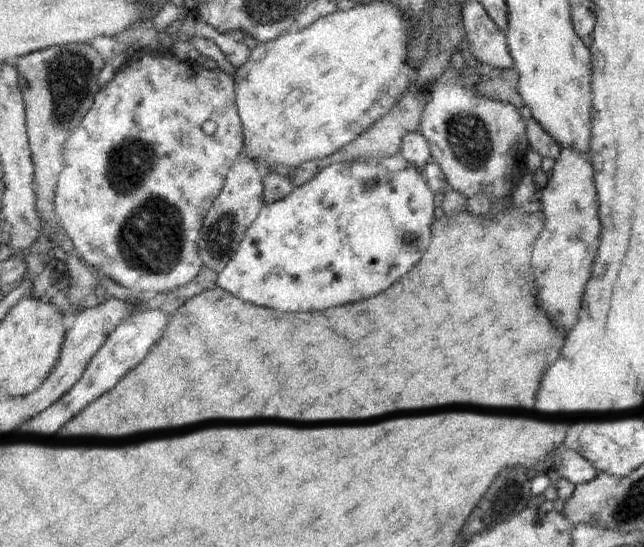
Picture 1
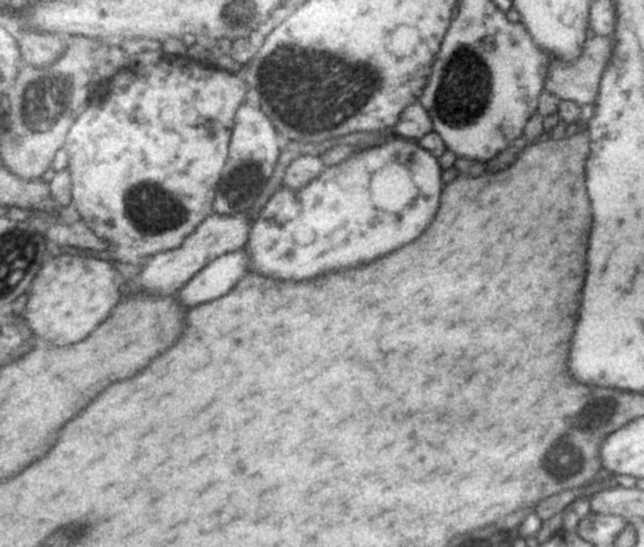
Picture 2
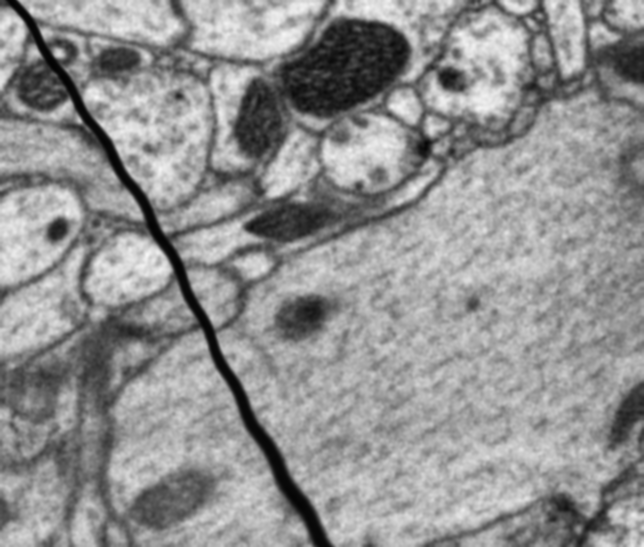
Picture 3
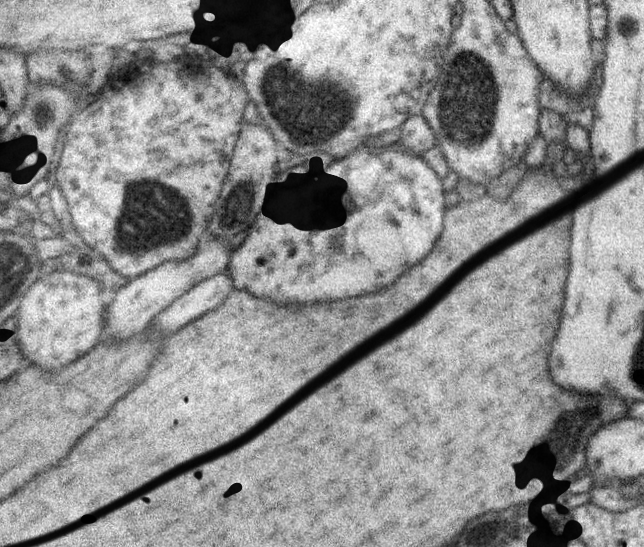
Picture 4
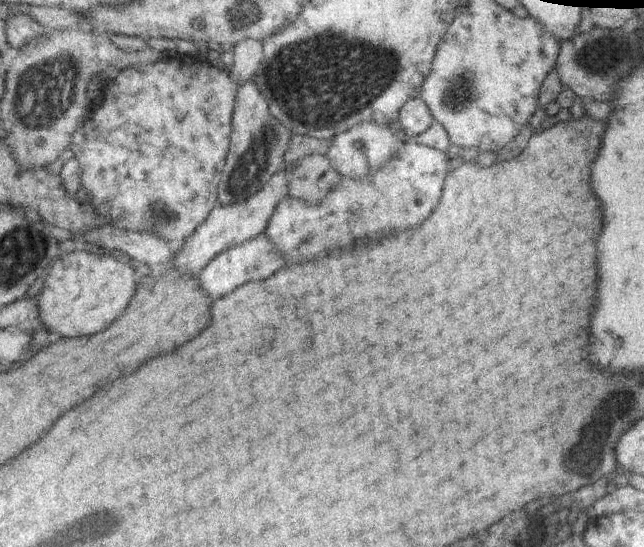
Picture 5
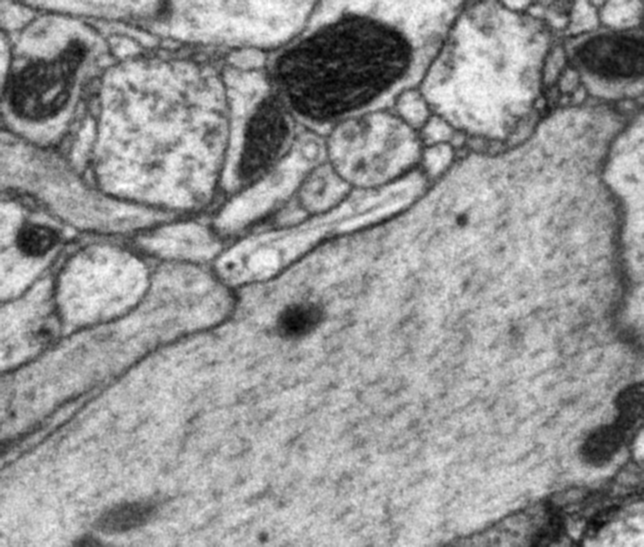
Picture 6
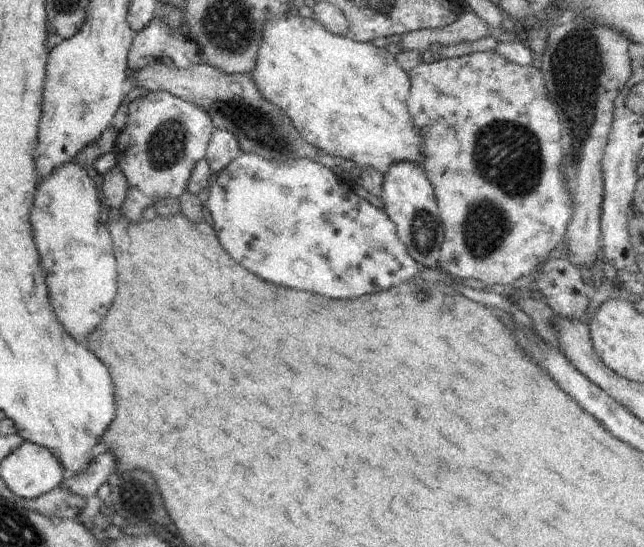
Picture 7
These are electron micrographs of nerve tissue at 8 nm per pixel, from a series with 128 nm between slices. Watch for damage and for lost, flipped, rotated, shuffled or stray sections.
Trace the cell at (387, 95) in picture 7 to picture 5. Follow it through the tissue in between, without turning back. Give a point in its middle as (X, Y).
(363, 49)

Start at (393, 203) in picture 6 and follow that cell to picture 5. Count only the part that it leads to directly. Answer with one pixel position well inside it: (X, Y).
(258, 260)

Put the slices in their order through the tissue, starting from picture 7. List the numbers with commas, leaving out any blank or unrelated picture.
7, 1, 4, 2, 5, 6, 3

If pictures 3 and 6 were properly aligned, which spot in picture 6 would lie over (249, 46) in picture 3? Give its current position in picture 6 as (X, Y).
(257, 41)

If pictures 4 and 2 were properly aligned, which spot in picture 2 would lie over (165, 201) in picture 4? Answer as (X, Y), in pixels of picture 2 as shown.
(162, 196)

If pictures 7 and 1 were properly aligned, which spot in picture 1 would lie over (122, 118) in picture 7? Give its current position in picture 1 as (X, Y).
(521, 125)

